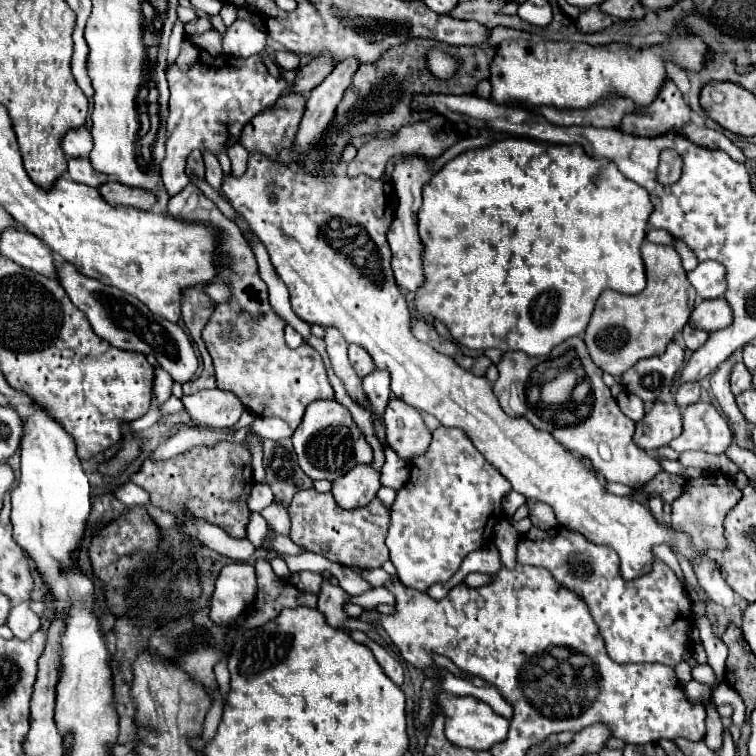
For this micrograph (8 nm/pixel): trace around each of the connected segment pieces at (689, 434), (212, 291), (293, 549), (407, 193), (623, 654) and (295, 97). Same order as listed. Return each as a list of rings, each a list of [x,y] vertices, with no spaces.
[[[698,401],[682,411],[684,431],[670,447],[676,451],[700,449],[706,453],[724,453],[732,441],[732,431],[726,419],[716,411],[712,403]]]
[[[210,281],[208,285],[202,287],[202,291],[208,293],[208,297],[212,297],[214,303],[222,303],[222,301],[226,301],[230,297],[230,289],[220,281]]]
[[[274,533],[272,539],[264,539],[262,541],[262,549],[266,551],[276,551],[280,555],[288,553],[288,555],[298,555],[298,553],[304,553],[304,549],[292,545],[292,539],[288,535],[282,535],[282,533]]]
[[[408,157],[394,165],[392,173],[392,185],[398,195],[398,207],[394,221],[388,231],[388,243],[392,249],[392,271],[396,285],[406,291],[416,291],[424,283],[424,271],[420,261],[420,237],[418,237],[418,209],[422,205],[422,187],[432,179],[432,169],[428,165],[428,159],[424,157]]]
[[[532,527],[518,543],[518,561],[526,563],[526,565],[546,567],[548,571],[552,571],[554,579],[560,585],[572,589],[586,601],[596,625],[600,627],[600,633],[606,641],[606,649],[608,649],[608,655],[612,661],[618,661],[618,663],[664,663],[664,665],[674,667],[684,659],[684,653],[690,647],[690,639],[688,639],[686,631],[692,627],[692,621],[694,621],[692,619],[692,601],[690,601],[688,593],[682,589],[674,571],[666,563],[656,561],[654,569],[648,575],[638,577],[636,581],[624,581],[618,571],[618,565],[620,565],[618,555],[612,549],[594,545],[588,539],[584,539],[580,533],[572,533],[566,527],[554,527],[548,531]]]
[[[286,91],[280,95],[280,101],[272,109],[256,115],[240,135],[240,143],[250,153],[264,153],[266,157],[276,159],[280,149],[290,149],[296,137],[300,119],[304,115],[306,97],[300,93]]]

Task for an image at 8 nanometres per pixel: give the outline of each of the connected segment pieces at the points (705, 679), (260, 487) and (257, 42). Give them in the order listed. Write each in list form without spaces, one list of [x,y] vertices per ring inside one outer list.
[[[694,665],[692,667],[692,677],[694,677],[694,681],[700,681],[704,685],[712,685],[712,691],[718,687],[716,673],[710,665]]]
[[[255,483],[247,499],[251,512],[260,512],[274,500],[274,494],[266,483]]]
[[[234,21],[222,39],[224,53],[236,57],[258,55],[264,51],[264,47],[266,47],[266,35],[258,31],[250,21]]]

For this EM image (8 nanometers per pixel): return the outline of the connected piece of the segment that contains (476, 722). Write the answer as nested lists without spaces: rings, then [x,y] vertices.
[[[440,693],[438,709],[446,717],[446,737],[454,745],[476,749],[476,751],[486,751],[494,743],[504,741],[504,737],[508,735],[508,725],[510,725],[508,719],[502,715],[496,715],[486,703],[482,703],[474,697],[456,697],[456,695],[448,695],[448,693]]]

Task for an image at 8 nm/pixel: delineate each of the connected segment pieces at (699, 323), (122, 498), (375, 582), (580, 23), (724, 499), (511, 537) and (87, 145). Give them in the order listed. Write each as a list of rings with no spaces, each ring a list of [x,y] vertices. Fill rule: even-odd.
[[[724,297],[712,299],[712,301],[700,301],[692,311],[688,323],[696,329],[712,333],[732,323],[732,309]]]
[[[132,481],[120,485],[114,495],[116,495],[116,499],[118,499],[120,503],[124,503],[126,507],[134,507],[134,505],[142,505],[142,507],[146,507],[146,509],[150,507],[148,493],[146,493],[142,487],[138,487],[136,483],[132,483]]]
[[[354,569],[360,577],[364,577],[372,587],[380,587],[380,585],[386,585],[390,581],[398,581],[394,575],[388,575],[384,569],[374,569],[374,571],[360,571],[360,569]]]
[[[592,7],[588,11],[582,11],[580,17],[576,19],[576,27],[582,33],[596,33],[612,25],[612,17],[602,13],[598,7]]]
[[[706,473],[698,479],[686,483],[684,493],[672,503],[672,525],[678,531],[690,535],[692,543],[700,549],[724,549],[724,517],[726,513],[740,501],[742,491],[734,485],[734,481],[724,473]]]
[[[506,519],[495,526],[494,544],[499,550],[502,563],[510,570],[516,567],[516,546],[519,534]]]
[[[76,127],[70,129],[60,143],[64,155],[68,157],[88,157],[88,153],[92,151],[92,137],[90,131],[86,127]]]

